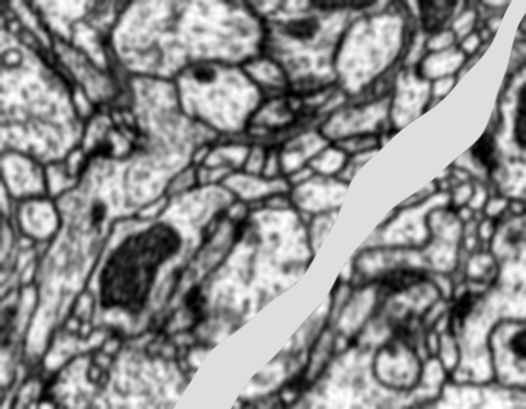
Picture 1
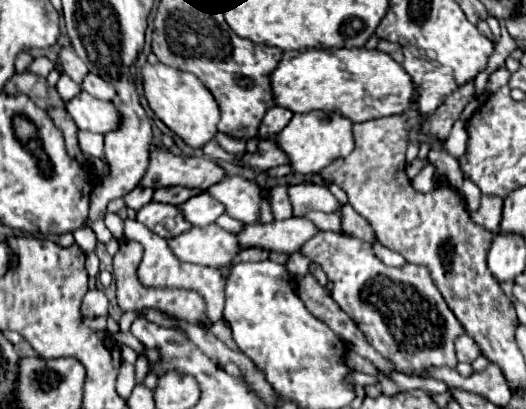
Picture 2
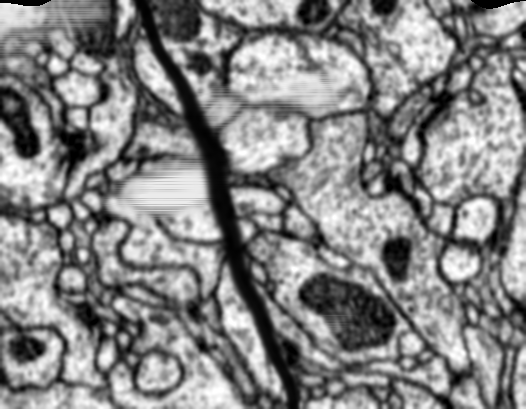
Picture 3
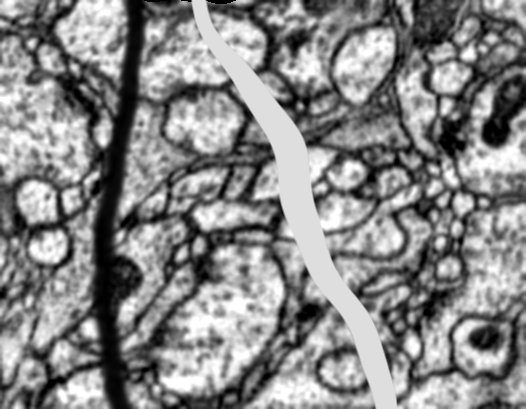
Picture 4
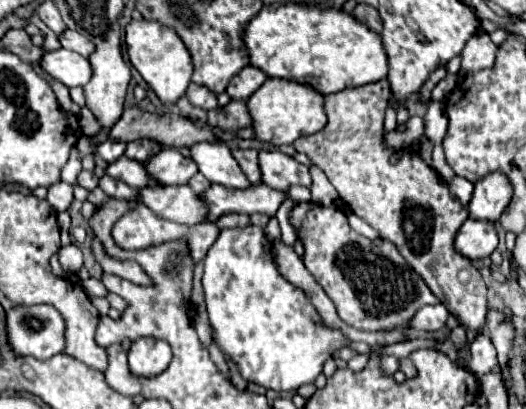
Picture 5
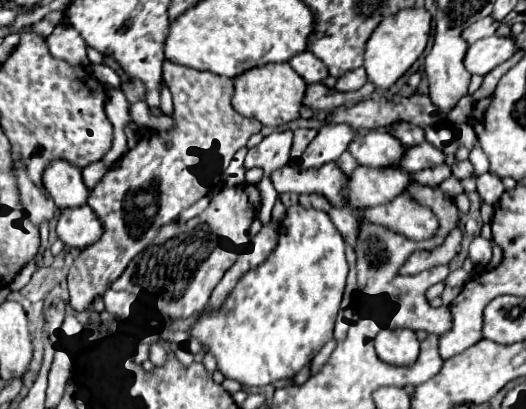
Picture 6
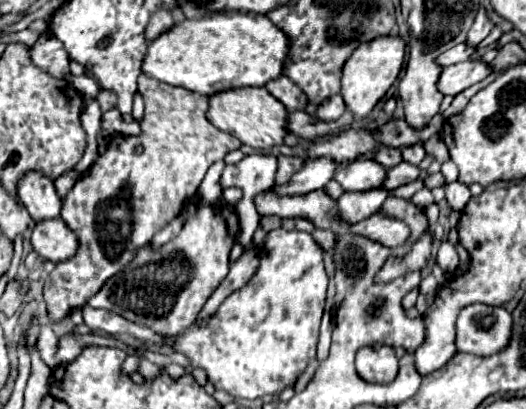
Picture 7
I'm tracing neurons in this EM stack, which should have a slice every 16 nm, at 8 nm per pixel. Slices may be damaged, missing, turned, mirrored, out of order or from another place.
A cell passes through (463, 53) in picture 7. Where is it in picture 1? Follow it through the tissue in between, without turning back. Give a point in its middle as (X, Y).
(440, 41)

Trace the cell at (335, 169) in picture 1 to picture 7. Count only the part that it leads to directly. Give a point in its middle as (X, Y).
(360, 174)

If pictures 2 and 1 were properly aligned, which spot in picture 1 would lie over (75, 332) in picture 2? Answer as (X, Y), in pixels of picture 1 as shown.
(499, 294)

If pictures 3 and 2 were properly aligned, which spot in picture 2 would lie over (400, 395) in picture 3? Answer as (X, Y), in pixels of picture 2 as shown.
(458, 402)

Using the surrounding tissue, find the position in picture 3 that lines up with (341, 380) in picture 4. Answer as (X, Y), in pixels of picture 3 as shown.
(159, 384)

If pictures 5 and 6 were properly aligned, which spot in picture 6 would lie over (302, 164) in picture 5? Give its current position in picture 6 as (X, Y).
(253, 145)

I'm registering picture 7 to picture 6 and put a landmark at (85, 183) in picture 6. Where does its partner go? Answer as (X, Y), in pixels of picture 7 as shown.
(58, 194)

